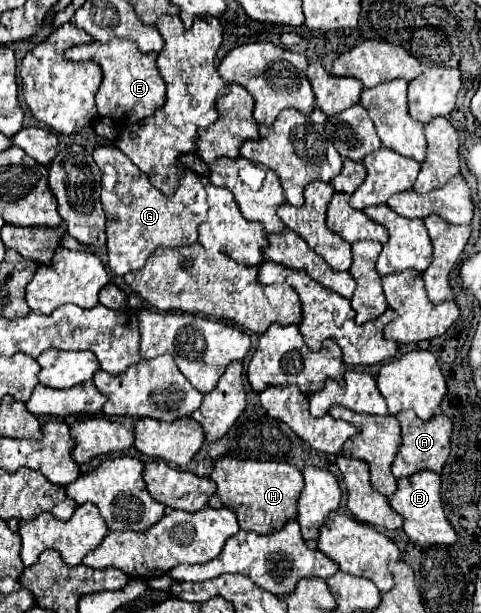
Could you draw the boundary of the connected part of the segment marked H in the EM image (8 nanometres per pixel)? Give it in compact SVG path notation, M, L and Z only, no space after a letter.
M230 455L218 457L210 477L216 481L216 493L210 497L210 507L228 507L236 513L240 529L256 533L274 533L286 521L296 519L296 501L304 487L298 467L282 461L250 461Z

